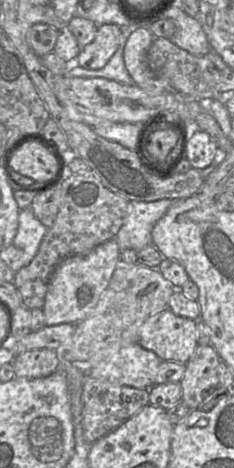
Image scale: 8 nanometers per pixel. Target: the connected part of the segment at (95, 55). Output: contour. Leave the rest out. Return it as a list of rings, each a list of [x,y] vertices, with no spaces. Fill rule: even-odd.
[[[116,24],[98,25],[94,40],[81,48],[77,61],[86,69],[103,68],[117,51],[121,38],[121,27]]]

